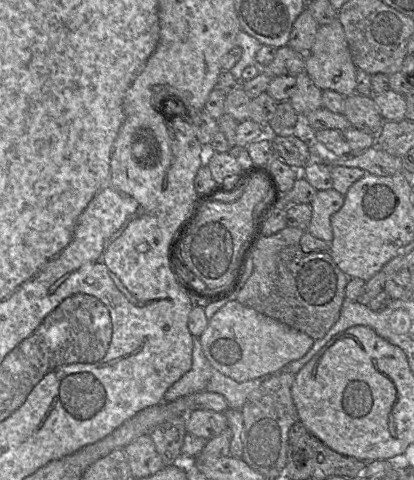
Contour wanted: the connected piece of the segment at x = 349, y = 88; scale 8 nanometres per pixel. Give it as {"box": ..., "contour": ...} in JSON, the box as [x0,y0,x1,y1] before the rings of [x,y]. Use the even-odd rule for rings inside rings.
{"box":[305,17,357,97],"contour":[[[336,17],[327,24],[318,27],[314,43],[305,55],[305,72],[322,91],[336,91],[344,97],[356,93],[357,67],[353,62],[344,29]]]}

